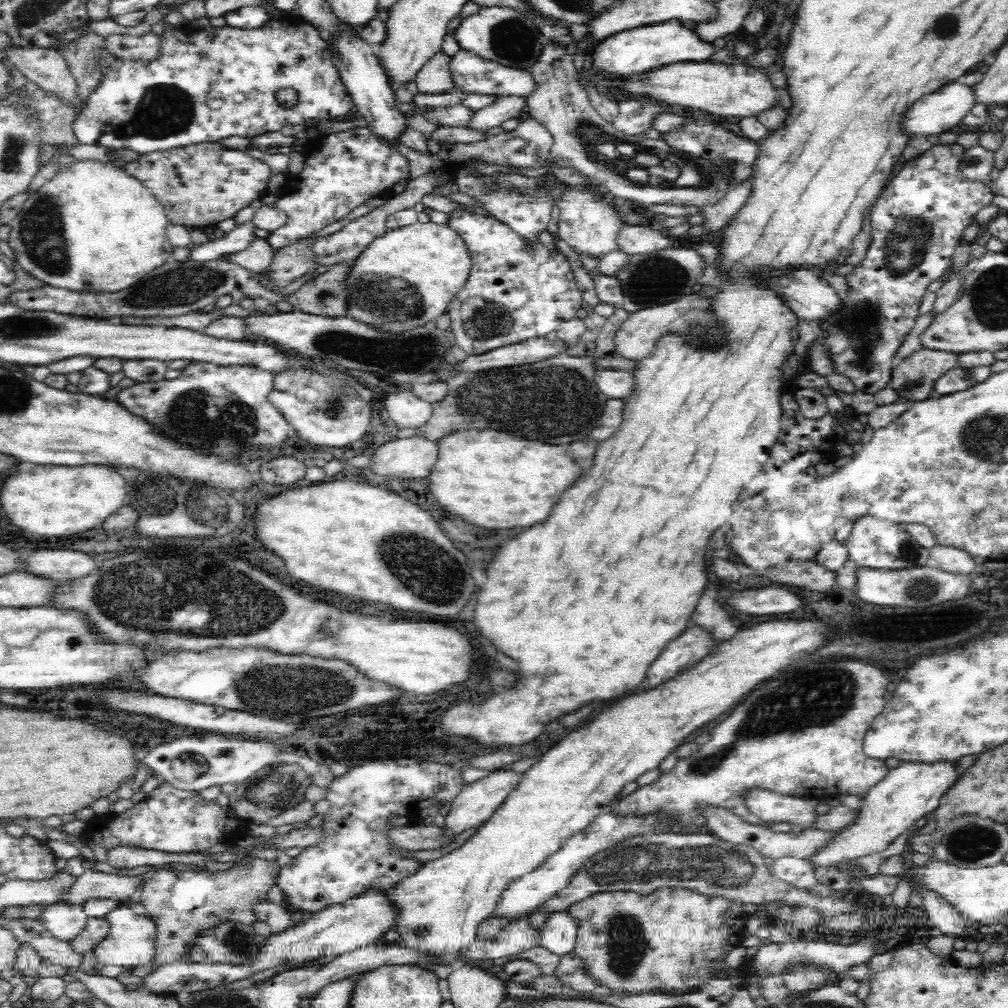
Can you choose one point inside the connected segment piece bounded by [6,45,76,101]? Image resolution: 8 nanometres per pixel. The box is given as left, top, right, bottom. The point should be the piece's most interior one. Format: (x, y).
(45, 67)

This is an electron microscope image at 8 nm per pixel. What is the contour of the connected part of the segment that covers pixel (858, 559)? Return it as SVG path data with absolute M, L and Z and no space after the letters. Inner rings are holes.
M874 517L859 519L847 538L847 549L850 560L857 569L869 570L902 570L927 566L931 549L922 547L900 524L888 523Z

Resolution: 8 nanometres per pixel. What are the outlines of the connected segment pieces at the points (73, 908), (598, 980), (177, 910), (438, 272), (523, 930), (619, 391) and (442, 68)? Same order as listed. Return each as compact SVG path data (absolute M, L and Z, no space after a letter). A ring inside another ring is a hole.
M57 902L46 906L38 920L52 938L70 943L84 930L88 917L82 906Z
M660 888L652 894L642 895L636 892L618 890L618 892L599 892L593 894L584 900L575 902L566 910L573 918L577 928L576 944L573 952L578 958L581 958L581 966L590 975L592 981L604 989L616 990L616 992L624 992L626 996L644 995L647 993L654 993L660 995L670 996L684 996L692 995L693 993L702 991L712 980L717 977L728 978L731 968L726 964L726 956L738 948L743 946L746 935L745 921L747 915L742 910L742 904L732 900L726 900L722 896L706 896L700 894L695 890L688 890L687 888Z
M252 858L251 866L238 864L224 871L158 868L147 876L140 887L141 901L157 926L155 951L149 963L136 965L132 975L147 978L160 966L172 962L186 962L190 948L196 948L196 938L226 922L256 922L254 906L268 898L268 890L276 886L281 867L276 860Z
M417 222L386 231L354 261L348 276L351 300L348 314L354 319L380 324L395 332L436 321L468 282L472 255L464 237L448 222ZM402 328L402 330L400 330Z
M528 918L508 923L496 938L486 942L477 939L470 948L464 948L460 960L455 964L461 967L472 959L481 959L487 963L496 958L520 954L539 945L540 932L528 922Z
M602 368L596 372L596 383L608 398L619 398L623 401L630 398L636 390L634 373L613 368Z
M442 51L432 56L416 73L415 83L424 95L450 93L456 89L452 74L452 56Z

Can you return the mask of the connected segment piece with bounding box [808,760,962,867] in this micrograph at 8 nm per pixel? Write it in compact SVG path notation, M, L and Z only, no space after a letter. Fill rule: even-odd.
M958 760L937 761L900 761L898 767L889 769L886 776L874 788L871 788L867 796L862 800L860 818L852 824L840 830L840 836L834 838L826 848L814 854L810 861L815 867L834 867L844 862L853 862L860 857L880 853L900 835L903 834L918 819L938 808L944 794L956 784L956 780L962 776Z

